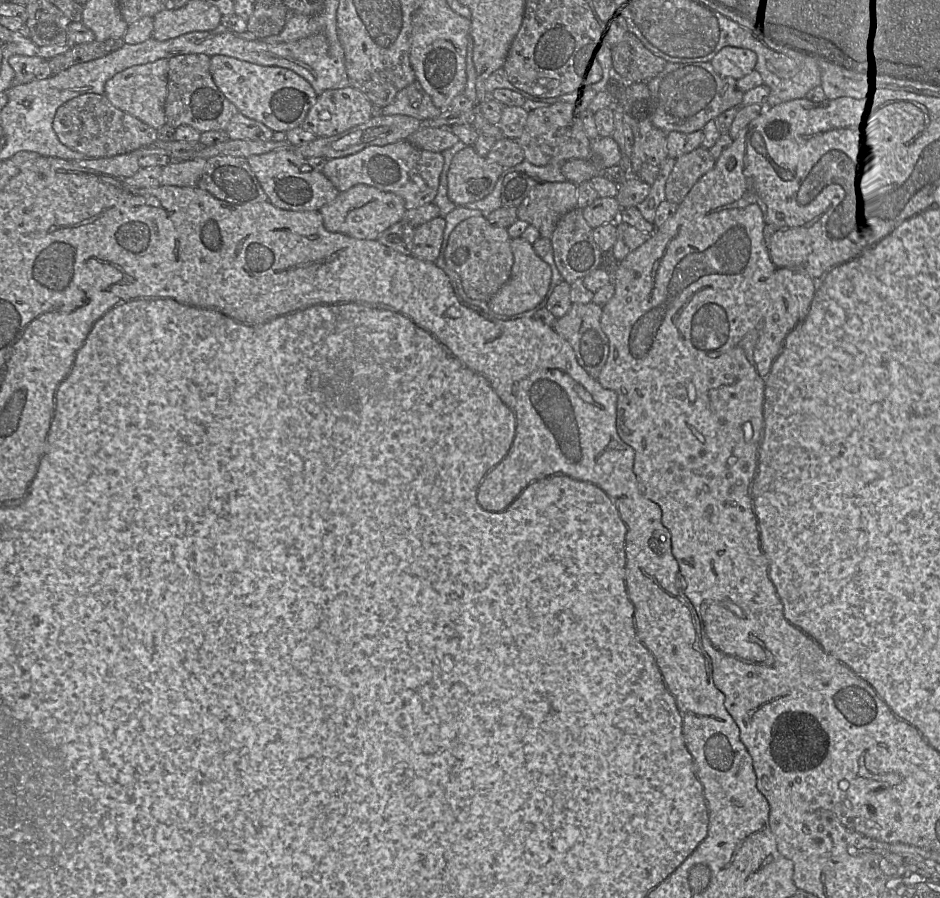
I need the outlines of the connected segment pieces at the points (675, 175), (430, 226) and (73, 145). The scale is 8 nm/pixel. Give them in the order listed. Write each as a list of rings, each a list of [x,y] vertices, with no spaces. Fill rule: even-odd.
[[[700,146],[675,160],[666,181],[665,197],[677,205],[682,202],[694,184],[715,165],[709,150]]]
[[[437,217],[415,228],[411,255],[419,260],[435,263],[440,254],[445,227],[445,219]]]
[[[86,93],[67,101],[57,110],[53,129],[62,144],[87,158],[128,154],[158,140],[155,128],[116,108],[105,94]]]

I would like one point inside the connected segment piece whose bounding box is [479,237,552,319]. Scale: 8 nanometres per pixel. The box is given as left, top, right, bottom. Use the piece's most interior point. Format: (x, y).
(524, 293)

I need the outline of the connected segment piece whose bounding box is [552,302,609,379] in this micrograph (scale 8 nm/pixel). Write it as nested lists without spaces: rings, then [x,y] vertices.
[[[572,303],[570,310],[556,320],[554,331],[574,350],[578,364],[594,379],[604,367],[609,342],[601,328],[602,308],[593,303]]]

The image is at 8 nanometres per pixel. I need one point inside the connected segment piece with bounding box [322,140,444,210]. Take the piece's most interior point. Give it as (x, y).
(400, 168)

